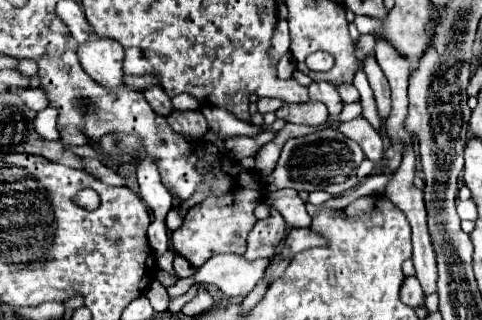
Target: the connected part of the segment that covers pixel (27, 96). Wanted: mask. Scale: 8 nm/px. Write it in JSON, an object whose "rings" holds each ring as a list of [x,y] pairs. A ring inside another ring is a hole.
{"rings":[[[16,89],[16,93],[33,111],[39,112],[50,107],[50,99],[46,97],[46,93],[42,89]]]}

